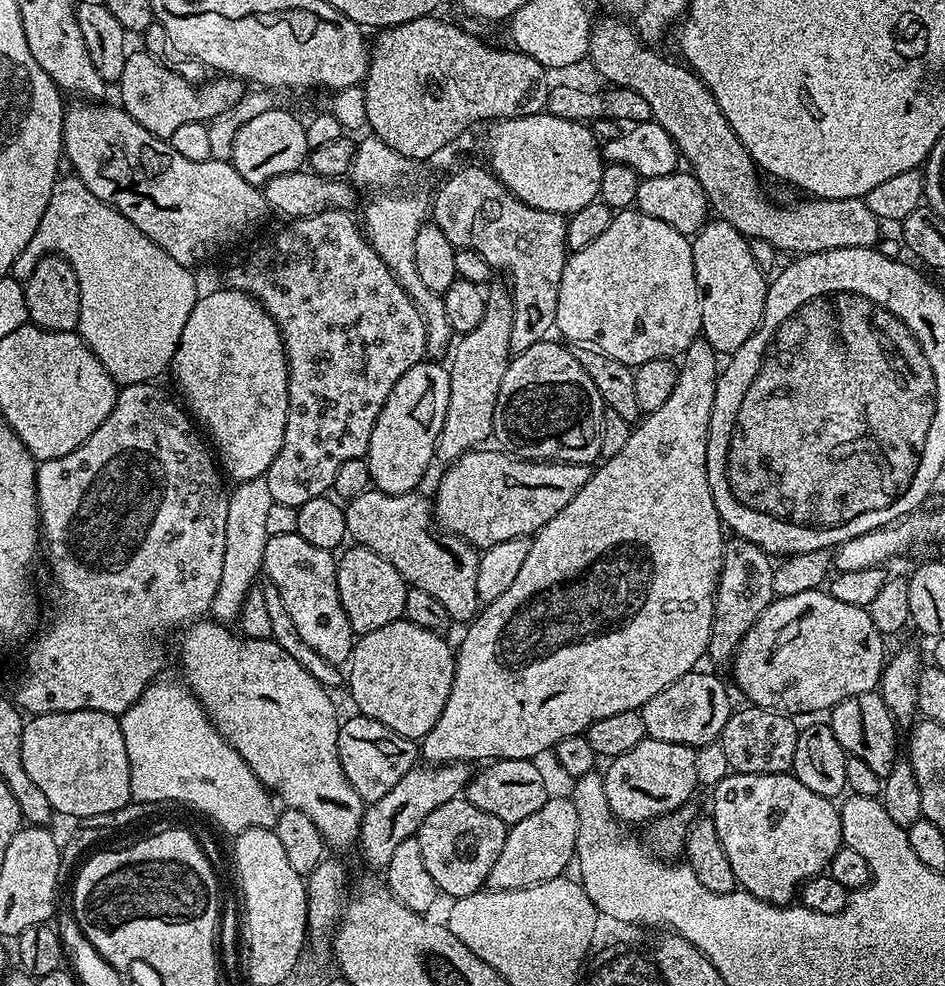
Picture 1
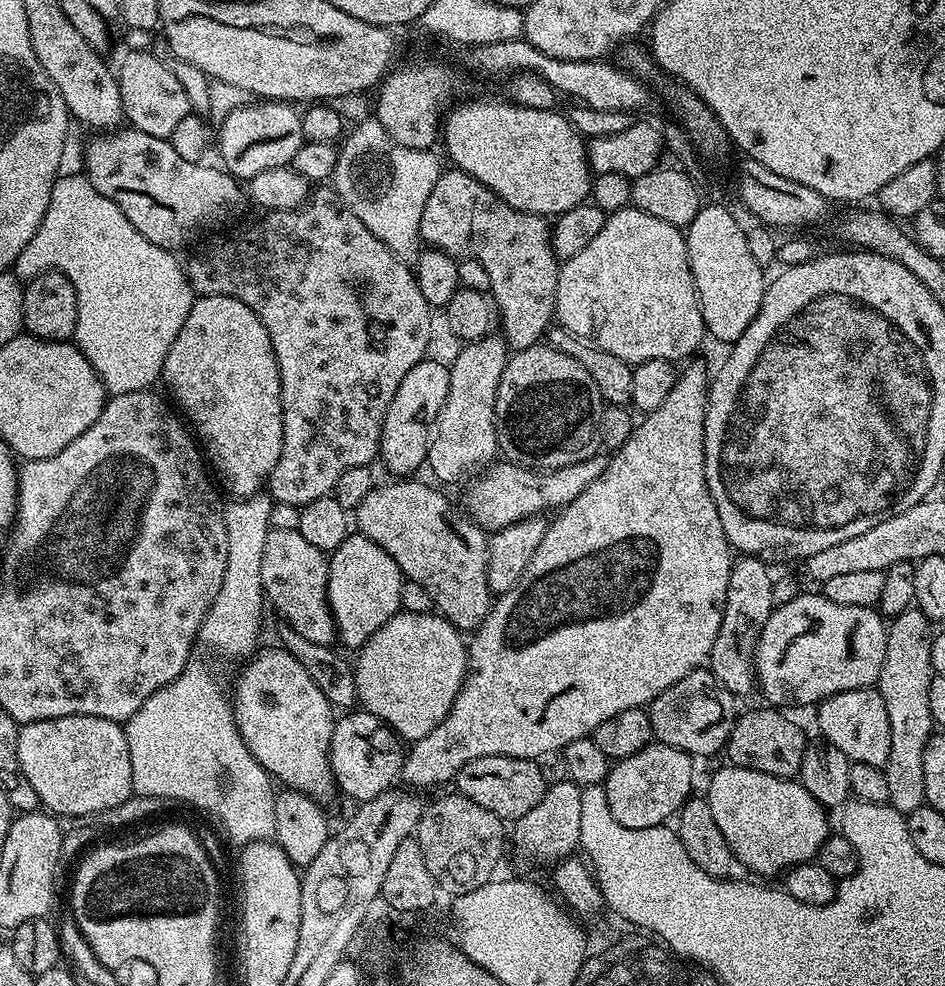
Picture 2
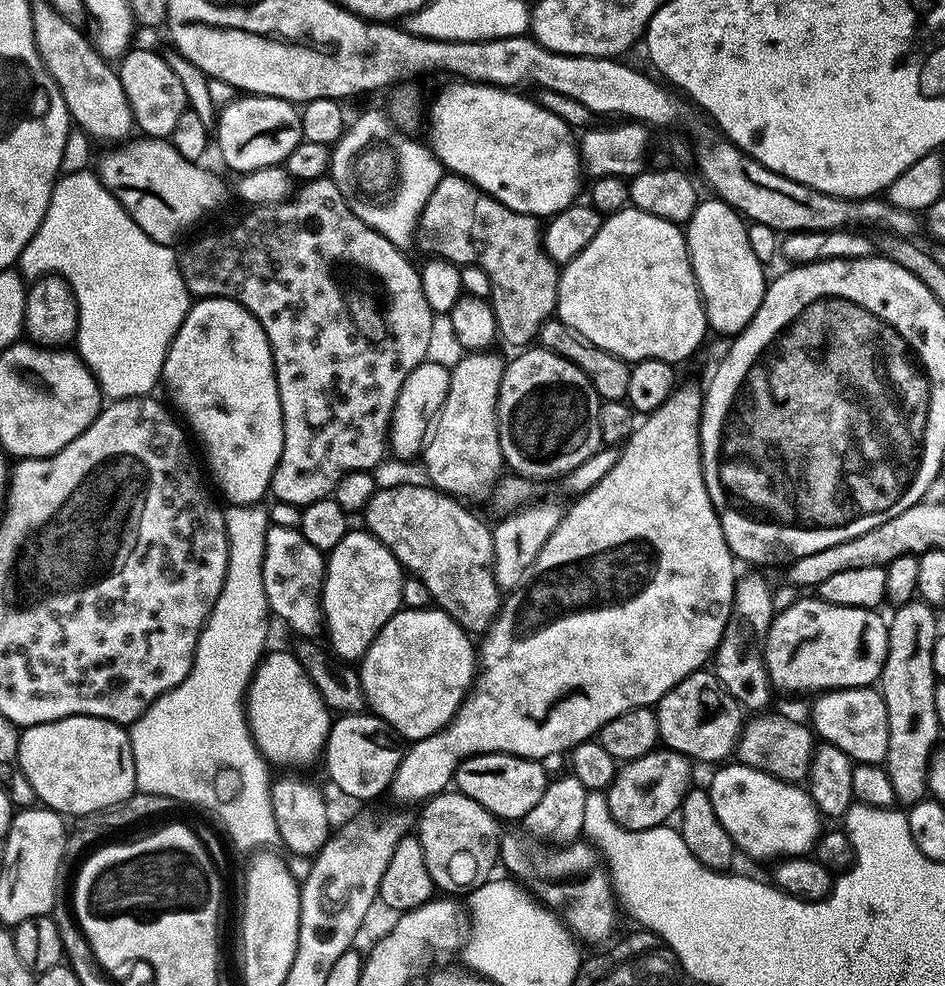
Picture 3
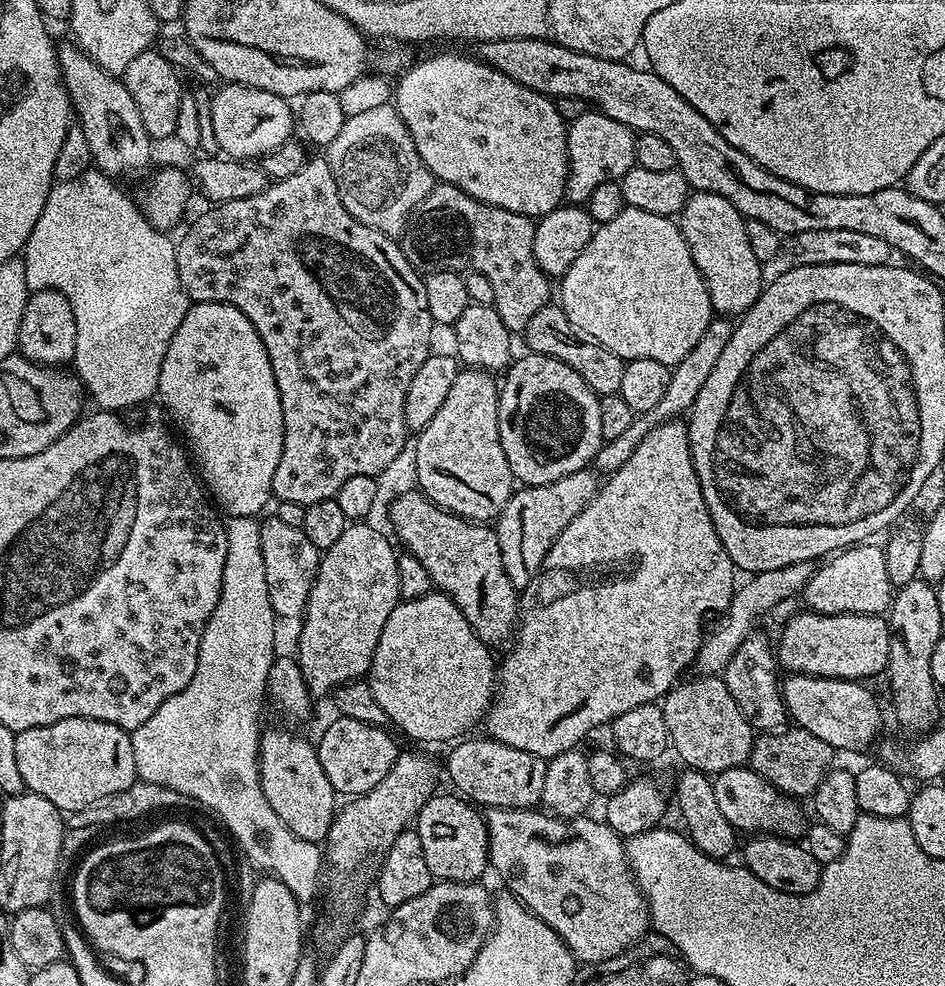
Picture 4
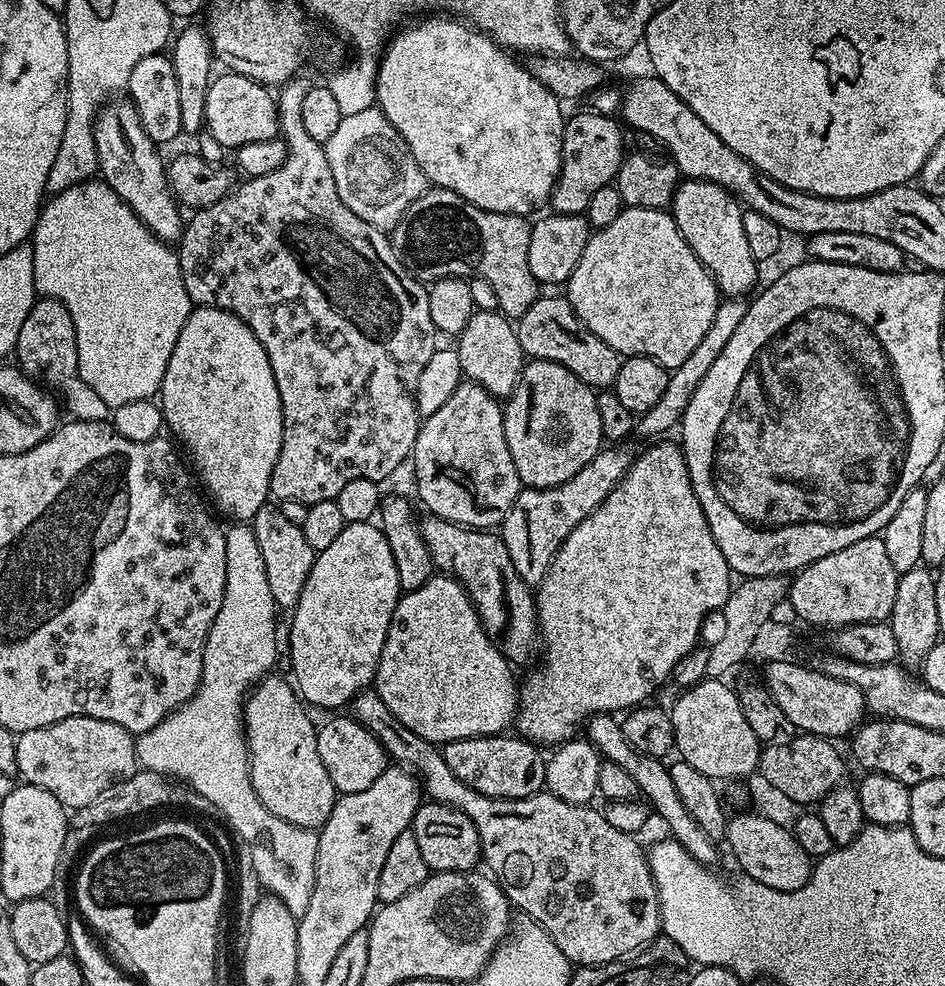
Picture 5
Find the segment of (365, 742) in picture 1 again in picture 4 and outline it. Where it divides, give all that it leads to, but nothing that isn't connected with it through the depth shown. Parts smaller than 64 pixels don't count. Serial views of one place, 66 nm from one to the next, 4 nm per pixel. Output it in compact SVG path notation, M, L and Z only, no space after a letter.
M337 715L335 719L316 744L318 762L322 762L322 770L326 770L326 778L330 778L330 786L337 794L344 798L355 798L374 790L374 786L378 786L378 782L390 774L398 747L395 738L391 736L393 733L387 727L354 722L354 718L342 715Z

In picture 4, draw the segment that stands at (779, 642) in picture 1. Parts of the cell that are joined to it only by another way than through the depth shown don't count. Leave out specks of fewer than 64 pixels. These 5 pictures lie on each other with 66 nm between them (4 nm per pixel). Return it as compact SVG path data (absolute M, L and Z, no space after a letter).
M807 610L796 615L779 629L780 645L774 648L781 669L801 676L825 676L839 680L867 681L888 667L892 633L883 615L818 614Z

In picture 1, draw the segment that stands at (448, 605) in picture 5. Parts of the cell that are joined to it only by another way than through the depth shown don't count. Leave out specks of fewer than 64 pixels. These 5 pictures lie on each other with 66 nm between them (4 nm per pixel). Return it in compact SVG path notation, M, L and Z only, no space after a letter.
M407 618L390 622L390 626L381 626L379 630L363 633L353 643L348 672L346 668L346 688L348 684L348 692L356 703L355 711L374 722L382 722L382 726L390 726L390 730L406 738L417 742L423 740L424 735L438 722L454 682L454 648L442 637L440 632L431 632L428 628L412 624Z

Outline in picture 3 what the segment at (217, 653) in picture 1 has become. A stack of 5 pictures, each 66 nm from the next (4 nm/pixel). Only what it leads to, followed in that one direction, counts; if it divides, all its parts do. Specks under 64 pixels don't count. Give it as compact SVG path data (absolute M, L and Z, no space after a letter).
M269 651L265 655L252 676L246 697L248 726L260 753L269 762L308 760L315 752L316 755L323 753L334 719L333 713L324 705L322 694L313 686L310 674L306 674L299 656L288 652Z

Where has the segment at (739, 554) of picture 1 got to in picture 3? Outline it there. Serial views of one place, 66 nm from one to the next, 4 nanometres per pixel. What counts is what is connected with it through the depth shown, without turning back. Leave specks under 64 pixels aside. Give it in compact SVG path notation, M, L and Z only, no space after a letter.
M741 575L736 581L736 593L732 602L732 618L724 630L719 647L714 653L714 671L720 684L740 703L741 709L756 714L772 700L774 685L768 673L768 663L764 657L764 647L768 641L768 631L772 625L773 585L768 585L760 576Z

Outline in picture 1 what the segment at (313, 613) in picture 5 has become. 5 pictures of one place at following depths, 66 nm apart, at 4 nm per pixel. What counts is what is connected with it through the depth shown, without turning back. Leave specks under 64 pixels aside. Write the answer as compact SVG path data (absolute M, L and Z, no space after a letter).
M345 547L336 560L336 585L342 610L346 610L346 618L350 618L352 631L363 634L370 630L379 630L381 626L390 626L390 622L404 616L409 587L398 570L394 570L394 566L386 562L386 558L374 554L374 550L369 548L351 547Z

